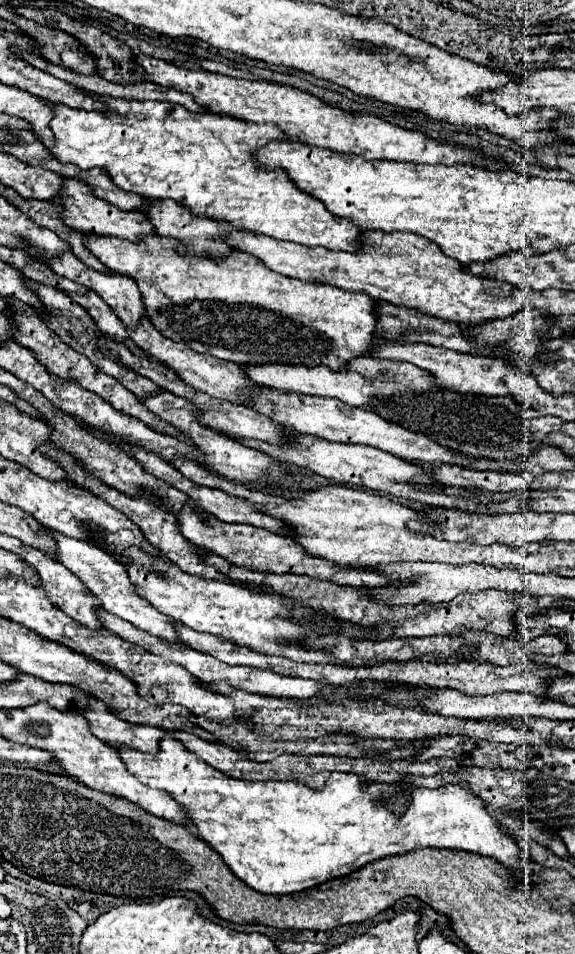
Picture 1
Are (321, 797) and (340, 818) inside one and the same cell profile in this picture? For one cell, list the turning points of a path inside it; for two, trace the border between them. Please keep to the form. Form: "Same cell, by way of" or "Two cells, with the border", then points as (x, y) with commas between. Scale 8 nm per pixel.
Same cell, by way of (330, 809)

